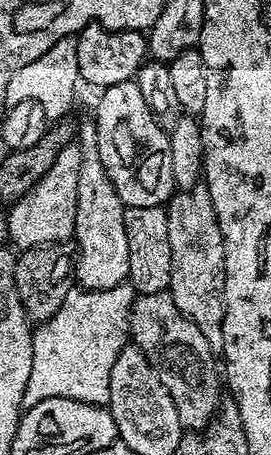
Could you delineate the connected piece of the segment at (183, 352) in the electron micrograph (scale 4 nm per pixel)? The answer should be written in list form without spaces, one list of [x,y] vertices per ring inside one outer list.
[[[170,291],[136,295],[131,308],[129,340],[149,358],[153,370],[161,378],[161,386],[169,390],[169,398],[173,398],[177,406],[177,418],[181,418],[184,429],[206,428],[214,420],[221,403],[221,372],[215,369],[217,356],[211,351],[209,342],[205,342],[205,334],[177,310]]]

